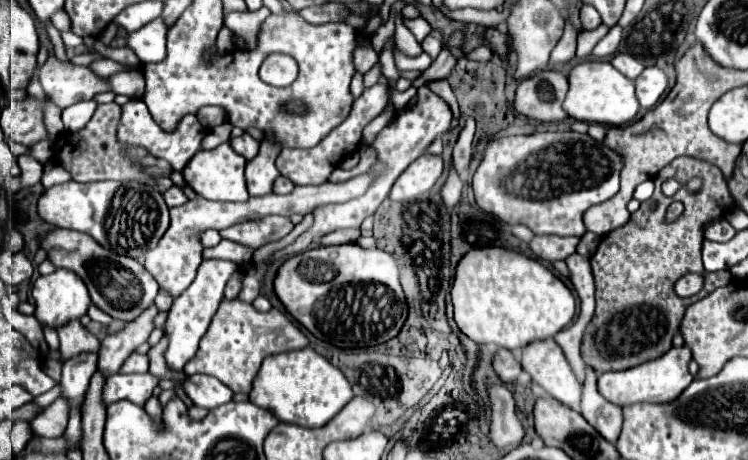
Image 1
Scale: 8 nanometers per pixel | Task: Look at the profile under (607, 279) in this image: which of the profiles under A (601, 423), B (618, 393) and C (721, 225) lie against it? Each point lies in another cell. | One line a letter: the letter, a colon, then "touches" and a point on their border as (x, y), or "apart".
A: touches (593, 369)
B: touches (636, 365)
C: touches (708, 222)

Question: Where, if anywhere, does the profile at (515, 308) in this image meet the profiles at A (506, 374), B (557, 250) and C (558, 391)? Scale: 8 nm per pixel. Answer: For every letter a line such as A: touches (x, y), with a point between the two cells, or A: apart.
A: touches (506, 348)
B: touches (538, 258)
C: touches (529, 343)

